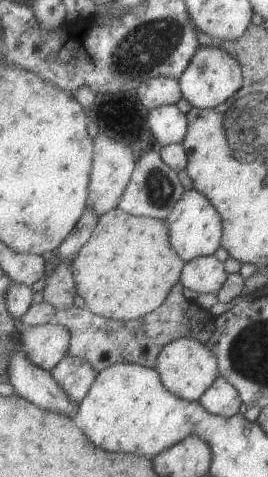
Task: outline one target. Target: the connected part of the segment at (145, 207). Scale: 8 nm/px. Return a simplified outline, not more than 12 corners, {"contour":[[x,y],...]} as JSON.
{"contour":[[149,151],[119,207],[167,220],[186,191],[180,174]]}

